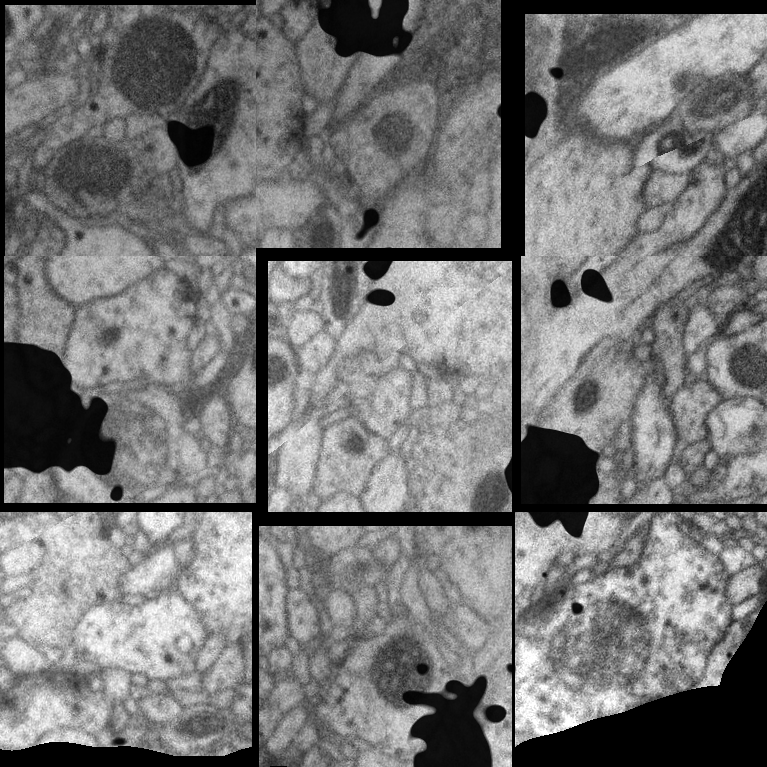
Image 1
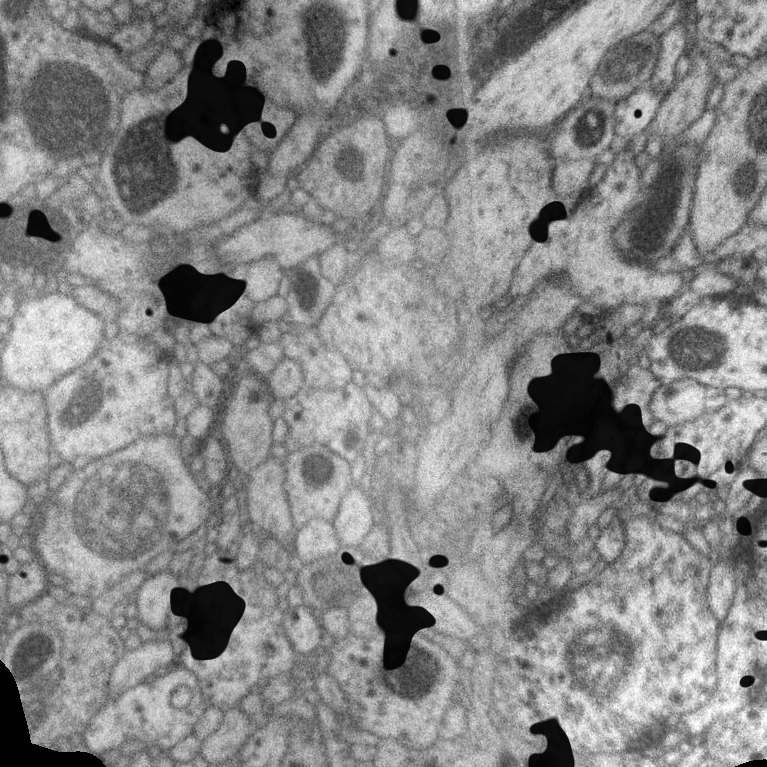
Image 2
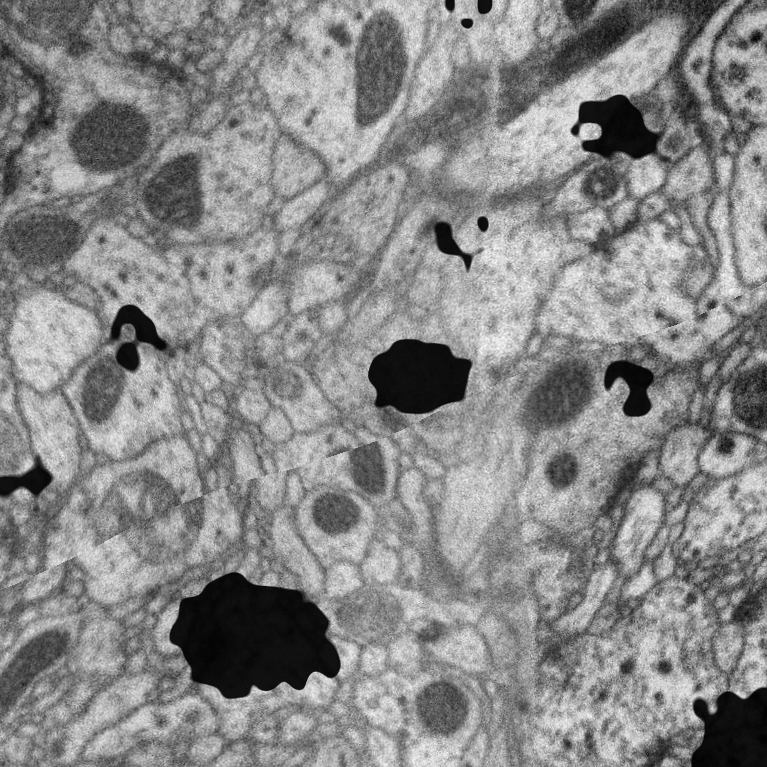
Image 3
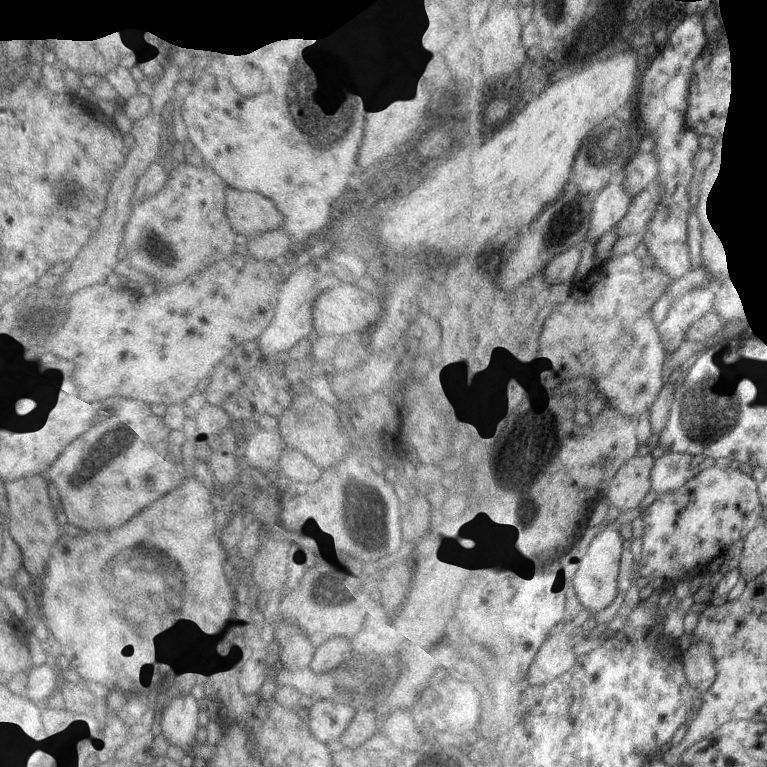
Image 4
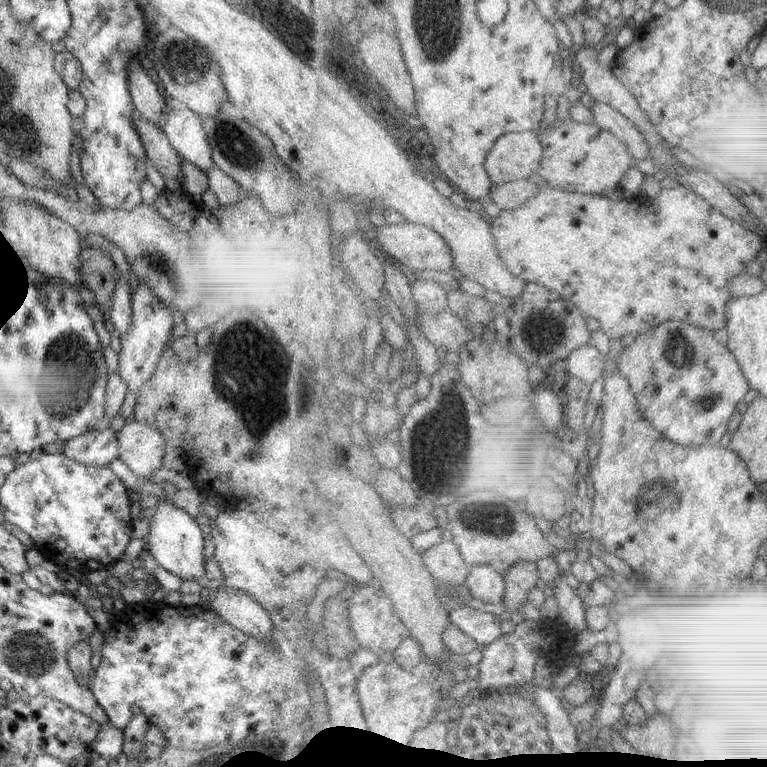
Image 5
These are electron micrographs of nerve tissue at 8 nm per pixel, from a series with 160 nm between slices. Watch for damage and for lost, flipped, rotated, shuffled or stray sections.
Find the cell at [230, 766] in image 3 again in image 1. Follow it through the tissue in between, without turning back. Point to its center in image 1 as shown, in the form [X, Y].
[227, 673]

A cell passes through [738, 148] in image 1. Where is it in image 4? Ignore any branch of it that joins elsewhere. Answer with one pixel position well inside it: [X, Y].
[613, 205]

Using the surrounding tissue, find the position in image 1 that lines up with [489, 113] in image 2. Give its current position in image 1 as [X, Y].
[571, 122]

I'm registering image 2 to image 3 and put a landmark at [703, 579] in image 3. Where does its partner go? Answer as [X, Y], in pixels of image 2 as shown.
[677, 527]

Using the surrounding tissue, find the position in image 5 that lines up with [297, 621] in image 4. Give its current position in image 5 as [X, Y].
[518, 540]

